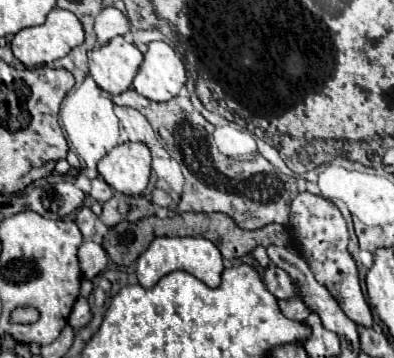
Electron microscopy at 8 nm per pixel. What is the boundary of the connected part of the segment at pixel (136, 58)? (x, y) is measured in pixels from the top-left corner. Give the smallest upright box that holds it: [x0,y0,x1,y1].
[89,36,143,94]

